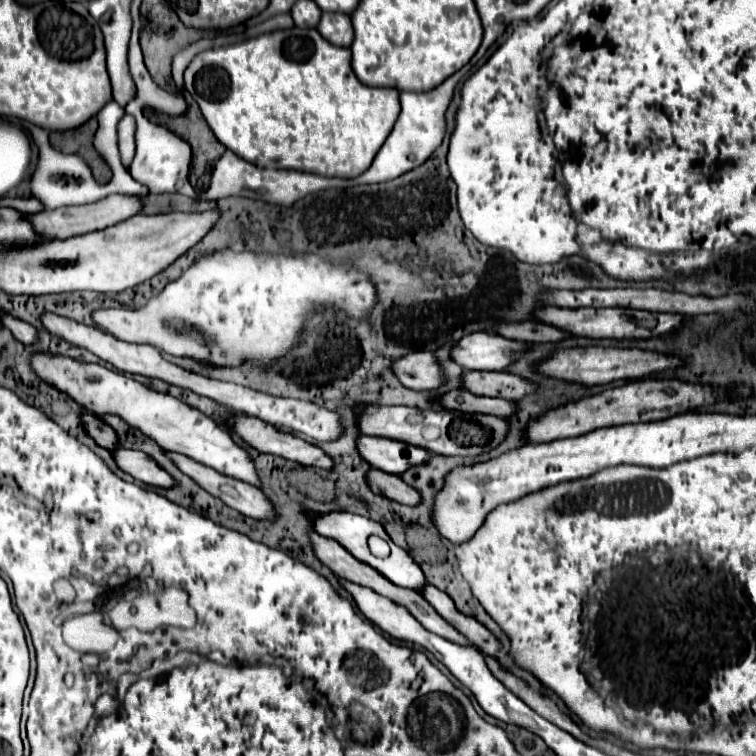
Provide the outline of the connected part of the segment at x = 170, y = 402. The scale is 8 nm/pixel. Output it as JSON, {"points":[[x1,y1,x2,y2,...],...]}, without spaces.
{"points":[[34,352,30,356,30,366,40,380,44,380,50,386,56,386,60,392,66,392,66,396,70,396,76,404,82,404,82,408,86,408,88,412,96,416,106,416,106,412,114,416,122,416,122,420,126,420,128,426,138,428,144,436,152,438,164,450,180,452,226,476,234,476,238,480,246,480,254,486,260,486,256,468,248,452,242,450,232,440,232,436,222,426,218,426,210,416,184,404,180,398,172,394,156,392,136,382,134,378,124,376,122,372,108,370,102,364,80,362,62,354]]}

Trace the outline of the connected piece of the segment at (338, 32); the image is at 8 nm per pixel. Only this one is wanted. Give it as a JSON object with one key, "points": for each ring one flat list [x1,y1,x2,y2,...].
{"points":[[324,12,322,20,318,24,318,32,334,46,346,46,350,48,352,44,352,24,350,24,350,16,346,14,338,14,338,12]]}

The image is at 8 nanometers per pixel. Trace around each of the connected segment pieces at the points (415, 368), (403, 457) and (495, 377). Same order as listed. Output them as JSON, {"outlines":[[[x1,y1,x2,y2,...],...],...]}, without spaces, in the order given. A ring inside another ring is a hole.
{"outlines":[[[410,352,410,356,402,356,402,360,394,360,394,374,398,380,412,390,436,390,444,378,440,368,436,366,436,358,432,352]],[[358,436,358,454,368,460,372,468,384,470,388,474,400,476,410,466,422,464,430,458,430,452,402,444,398,440,386,440,386,438,374,438,374,436]],[[466,372,462,388,478,396,520,400,534,390,534,384,506,372]]]}

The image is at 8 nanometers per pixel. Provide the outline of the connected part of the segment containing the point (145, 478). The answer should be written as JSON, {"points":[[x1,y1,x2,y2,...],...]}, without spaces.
{"points":[[118,448,118,452,112,452,112,458,116,462,116,466,120,470,124,470,126,474,130,474,134,480,140,480,144,484,150,486,162,486,162,488,170,488,174,486,174,480,168,472,164,472,154,460,150,460,150,456,146,456,144,452,138,450,126,450,126,448]]}

